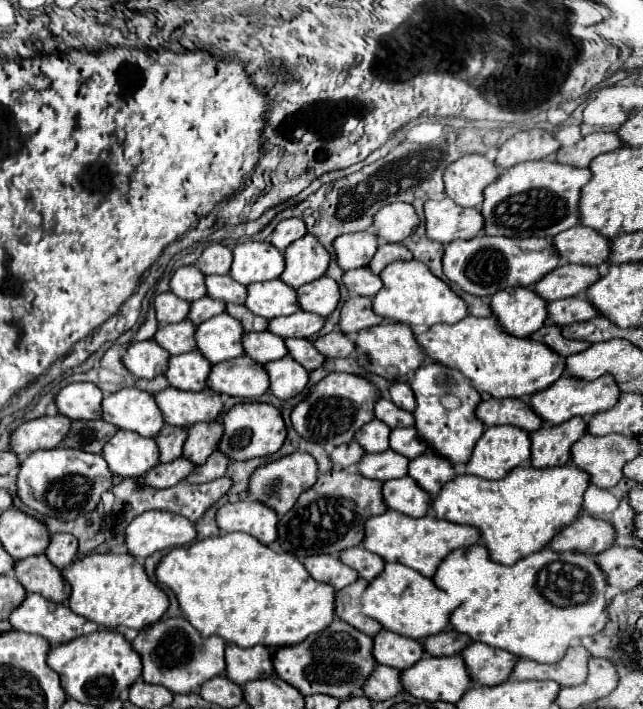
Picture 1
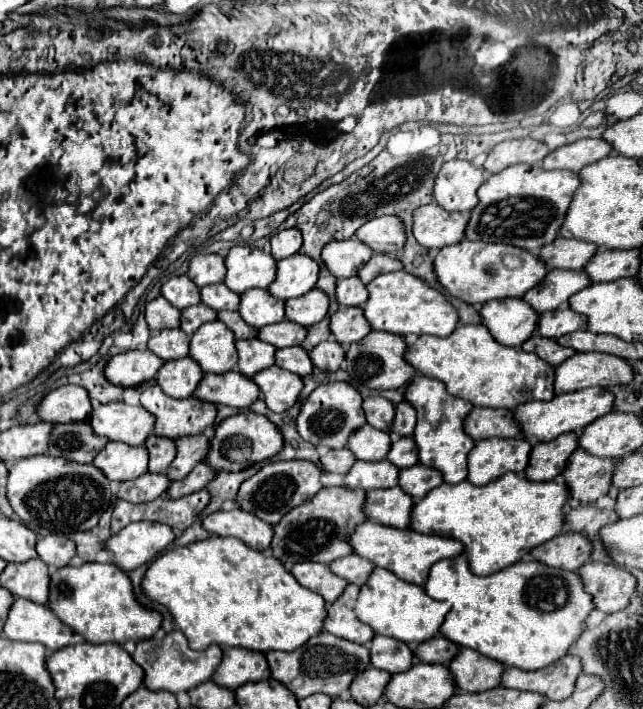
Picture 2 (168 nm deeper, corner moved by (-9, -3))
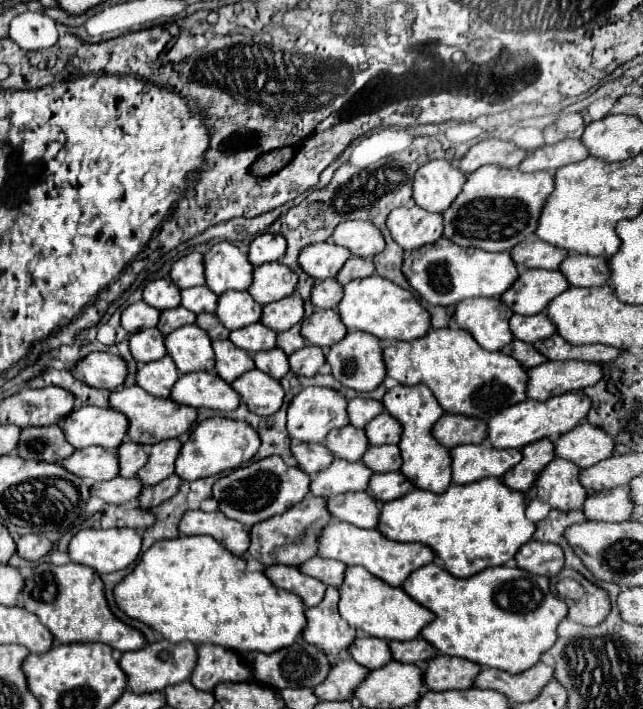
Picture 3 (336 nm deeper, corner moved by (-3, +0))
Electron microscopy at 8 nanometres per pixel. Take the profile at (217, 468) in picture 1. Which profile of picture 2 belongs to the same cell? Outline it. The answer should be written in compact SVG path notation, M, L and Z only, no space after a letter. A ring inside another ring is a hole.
M201 462L201 464L197 464L197 466L189 472L189 476L185 476L185 478L179 480L179 482L171 482L165 494L167 494L169 498L181 498L181 496L193 494L193 492L197 492L197 490L203 490L205 484L209 484L209 480L213 480L213 476L215 476L215 472L213 472L207 464Z

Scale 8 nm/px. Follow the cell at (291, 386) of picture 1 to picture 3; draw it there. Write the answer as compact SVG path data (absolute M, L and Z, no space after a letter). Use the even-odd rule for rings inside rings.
M253 369L239 379L235 379L233 389L241 395L241 399L249 405L249 409L257 415L273 415L281 405L285 397L285 389L281 383L273 377L267 377L267 373Z

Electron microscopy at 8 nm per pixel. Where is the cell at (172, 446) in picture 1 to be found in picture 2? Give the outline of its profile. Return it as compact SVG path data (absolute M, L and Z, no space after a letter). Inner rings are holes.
M149 436L145 440L145 448L149 452L149 472L165 474L165 468L169 468L175 456L175 442L163 440L159 436Z

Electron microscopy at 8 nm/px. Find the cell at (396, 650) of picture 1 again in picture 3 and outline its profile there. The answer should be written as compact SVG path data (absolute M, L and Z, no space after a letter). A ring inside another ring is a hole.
M359 635L351 645L353 659L367 667L367 669L381 669L391 661L391 649L387 649L387 643L379 637L367 637Z

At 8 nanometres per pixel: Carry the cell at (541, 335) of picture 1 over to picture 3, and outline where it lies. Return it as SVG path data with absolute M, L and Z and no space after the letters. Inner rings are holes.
M511 341L511 345L507 345L503 349L503 353L517 357L517 361L527 369L537 367L547 361L547 357L543 357L543 353L539 353L531 343L525 343L525 341Z

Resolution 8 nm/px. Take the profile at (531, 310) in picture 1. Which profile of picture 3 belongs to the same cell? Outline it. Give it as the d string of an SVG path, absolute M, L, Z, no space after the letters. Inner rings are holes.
M467 299L455 307L453 321L459 329L469 331L475 341L487 351L501 351L513 341L507 321L511 319L511 309L503 301L495 299Z

